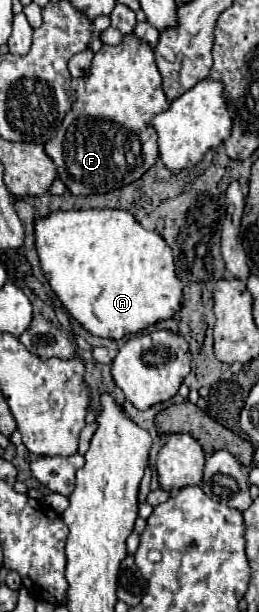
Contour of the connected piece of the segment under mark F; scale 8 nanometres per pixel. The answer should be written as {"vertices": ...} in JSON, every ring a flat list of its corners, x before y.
{"vertices":[[127,34,117,46,101,46,101,50,95,52,89,76,71,80,71,96,73,96,73,108,65,116,57,136,45,144,45,150,53,158,59,178,73,194,89,196,89,194,111,192,115,188,135,182,155,164,159,154,157,154,157,132,153,130,151,118,159,112,165,112,169,108,169,100,165,98,165,92,161,88,161,74,155,66,153,48,147,42,143,42,135,34]]}

